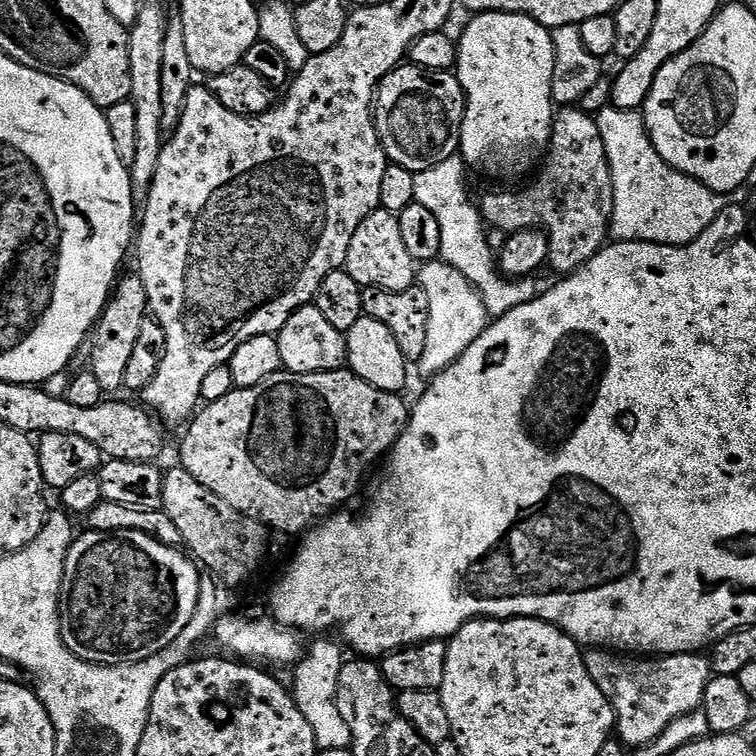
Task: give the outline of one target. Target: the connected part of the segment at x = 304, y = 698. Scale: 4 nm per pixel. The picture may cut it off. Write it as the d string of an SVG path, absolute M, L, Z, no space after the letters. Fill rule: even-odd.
M317 637L315 639L317 641L309 645L304 657L293 669L294 684L290 686L293 700L302 712L302 716L306 718L306 722L310 723L317 749L322 752L326 749L348 748L350 744L348 727L337 706L338 676L341 674L341 666L346 656L345 653L342 654L343 645L330 637Z

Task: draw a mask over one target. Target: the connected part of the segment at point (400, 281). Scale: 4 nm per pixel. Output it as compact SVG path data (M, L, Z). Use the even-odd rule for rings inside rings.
M379 207L365 218L358 230L354 230L344 268L361 288L385 288L401 292L417 283L418 264L410 258L406 246L402 243L402 230L398 230L399 221L397 213L387 212Z

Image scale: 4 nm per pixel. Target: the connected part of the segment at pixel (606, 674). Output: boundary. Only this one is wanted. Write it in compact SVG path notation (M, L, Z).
M588 650L584 652L584 665L614 710L615 735L632 750L654 742L674 718L697 711L704 703L706 686L713 677L709 657L700 652L645 658L615 650Z

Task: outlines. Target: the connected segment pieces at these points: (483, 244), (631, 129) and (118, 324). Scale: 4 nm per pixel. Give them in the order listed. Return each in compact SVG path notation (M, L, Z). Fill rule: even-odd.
M459 154L446 158L446 162L438 162L438 166L434 166L430 170L417 172L414 178L414 198L416 203L426 206L426 210L430 210L430 214L434 214L434 218L438 218L438 226L442 226L440 259L450 266L454 266L454 270L458 270L458 274L462 274L462 278L466 278L476 287L489 317L495 318L502 314L510 314L510 310L514 310L517 306L526 306L526 302L530 302L536 297L538 287L536 288L535 279L532 276L509 278L501 272L497 253L494 248L492 252L491 246L488 245L489 229L485 225L484 217L480 215L477 201L474 196L472 200L471 194L468 193L468 184L464 181L464 172L466 173L466 165L463 156Z
M607 107L595 113L596 125L606 146L606 158L612 171L614 186L614 210L612 211L611 235L617 241L645 240L648 244L674 244L683 246L694 242L715 222L726 207L725 197L710 190L693 176L687 176L670 167L654 150L654 142L648 136L643 115L639 111L627 112L621 108Z
M139 275L126 276L115 285L114 291L109 295L108 303L104 305L104 310L96 321L94 333L90 338L92 349L90 371L94 374L94 378L98 378L106 394L112 394L124 388L126 365L130 362L130 354L134 354L134 342L138 342L142 322L149 315L146 286Z

